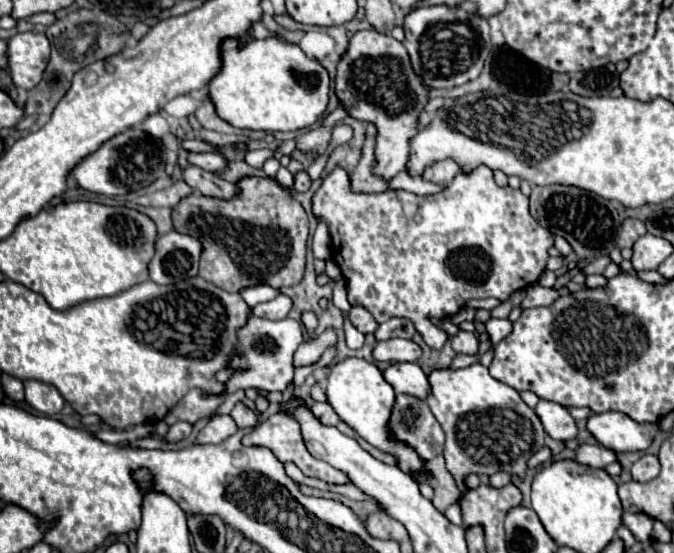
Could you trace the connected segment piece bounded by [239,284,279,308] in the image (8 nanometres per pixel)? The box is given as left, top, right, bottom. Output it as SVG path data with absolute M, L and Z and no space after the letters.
M257 284L257 286L251 286L251 288L241 290L239 294L241 294L241 296L243 296L243 300L253 308L253 306L255 306L255 304L259 304L259 302L273 300L273 298L279 294L279 290L273 290L273 288L271 288L271 286L267 286L267 284Z

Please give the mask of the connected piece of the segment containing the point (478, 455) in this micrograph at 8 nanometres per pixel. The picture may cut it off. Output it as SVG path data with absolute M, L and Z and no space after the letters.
M481 364L461 370L433 370L429 384L431 394L427 404L445 432L443 458L461 490L461 498L469 490L465 484L469 474L491 476L501 470L523 480L529 456L543 448L545 430L535 410L521 400L519 392L495 380Z

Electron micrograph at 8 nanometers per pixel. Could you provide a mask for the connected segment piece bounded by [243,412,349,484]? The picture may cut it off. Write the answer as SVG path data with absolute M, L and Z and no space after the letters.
M275 414L271 418L267 418L265 422L261 422L261 426L257 430L251 430L243 436L243 444L245 446L265 446L269 448L279 462L295 462L295 466L305 474L305 476L311 476L311 478L319 478L319 480L325 480L325 482L333 482L333 484L347 484L349 478L335 470L333 466L329 466L327 462L323 460L317 460L309 454L309 450L305 448L305 442L303 442L303 436L299 432L299 424L297 420L293 420L291 416L285 416L285 414Z

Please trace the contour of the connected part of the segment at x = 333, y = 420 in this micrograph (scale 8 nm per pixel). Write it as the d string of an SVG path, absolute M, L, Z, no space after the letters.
M315 402L313 406L311 406L311 412L313 412L313 416L317 416L317 420L321 422L321 424L325 424L325 426L335 426L337 422L339 422L339 416L335 414L335 410L327 404L327 402Z

